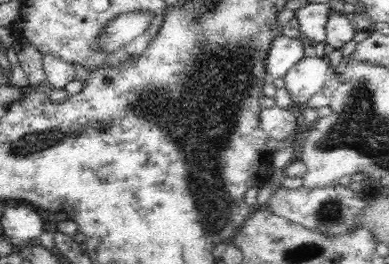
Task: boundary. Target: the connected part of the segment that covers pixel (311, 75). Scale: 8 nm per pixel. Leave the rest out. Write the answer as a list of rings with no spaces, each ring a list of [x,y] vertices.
[[[304,56],[301,59],[283,76],[292,104],[298,104],[300,107],[324,88],[331,74],[326,57]]]

